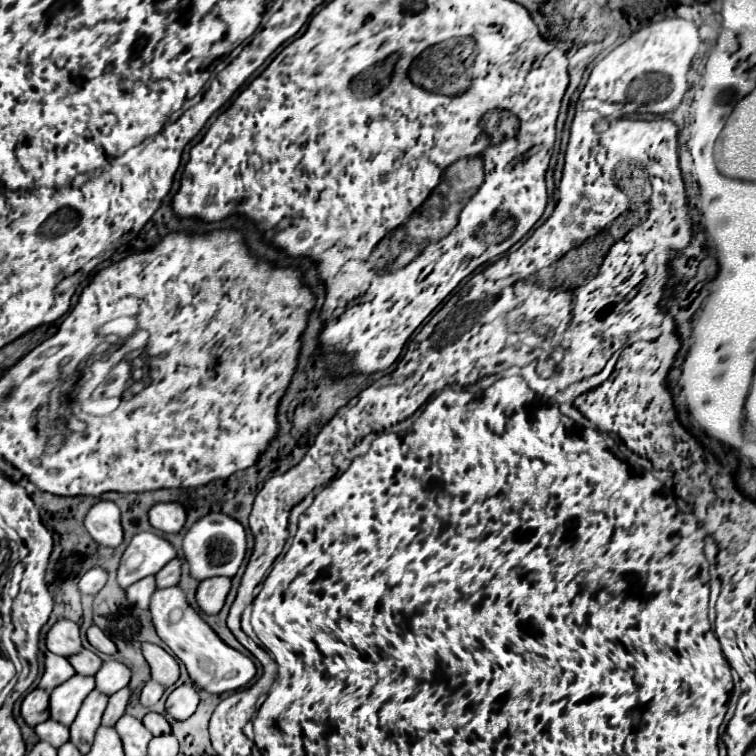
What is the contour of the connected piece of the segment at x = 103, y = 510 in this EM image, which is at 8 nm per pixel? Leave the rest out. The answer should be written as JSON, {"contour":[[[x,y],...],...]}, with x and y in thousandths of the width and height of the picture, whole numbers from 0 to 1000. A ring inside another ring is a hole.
{"contour":[[[147,661],[128,664],[110,688],[112,701],[131,722],[157,722],[163,714],[163,698],[157,688],[157,672]]]}

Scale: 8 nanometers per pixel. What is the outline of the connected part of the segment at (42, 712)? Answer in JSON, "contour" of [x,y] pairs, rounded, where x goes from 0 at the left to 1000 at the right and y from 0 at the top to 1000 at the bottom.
{"contour":[[[46,910],[28,929],[28,947],[44,963],[65,950],[65,915]]]}

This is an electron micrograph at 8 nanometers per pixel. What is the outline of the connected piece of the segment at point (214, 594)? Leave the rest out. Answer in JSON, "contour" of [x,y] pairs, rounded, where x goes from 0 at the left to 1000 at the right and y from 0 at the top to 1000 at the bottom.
{"contour":[[[298,762],[274,765],[274,767],[263,770],[258,794],[271,812],[290,812],[290,807],[298,799],[303,778],[306,778],[306,765],[298,765]]]}

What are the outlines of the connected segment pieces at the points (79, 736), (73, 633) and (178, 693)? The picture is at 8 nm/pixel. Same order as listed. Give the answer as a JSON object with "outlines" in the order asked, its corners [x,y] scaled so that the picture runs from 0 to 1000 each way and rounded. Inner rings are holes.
{"outlines":[[[[123,913],[107,931],[107,939],[102,944],[102,950],[97,952],[94,958],[94,976],[91,981],[102,987],[102,992],[107,997],[115,997],[120,992],[120,984],[123,984],[123,974],[126,974],[126,966],[131,963],[134,958],[134,947],[136,947],[136,939],[142,934],[142,921],[134,918],[131,913]]],[[[78,820],[67,828],[60,844],[62,860],[78,868],[97,868],[110,860],[107,844],[104,844],[104,828],[94,820]]],[[[242,905],[221,921],[218,942],[224,947],[229,947],[231,952],[247,952],[258,942],[261,931],[263,931],[263,918],[261,918],[258,907]]]]}

